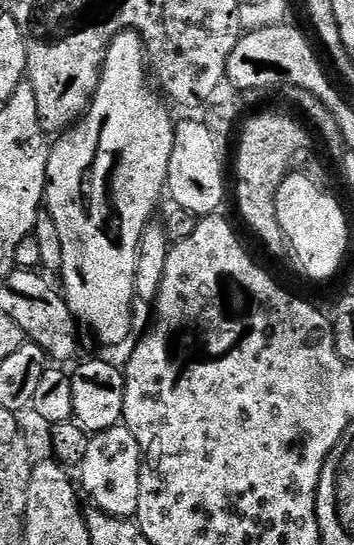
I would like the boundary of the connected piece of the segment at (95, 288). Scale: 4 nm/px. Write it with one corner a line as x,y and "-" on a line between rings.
123,30
114,36
104,57
100,83
91,106
85,110
83,118
59,139
61,142
51,147
48,155
46,214
61,236
62,264
58,274
60,278
64,277
62,297
77,323
85,331
92,330
93,336
104,346
116,346
126,341
132,330
136,249
140,246
142,232
153,221
155,214
152,213
160,202
160,194
162,198
165,193
168,181
176,128
167,108
160,106
161,95
150,85
149,78
144,41
140,35
134,30

